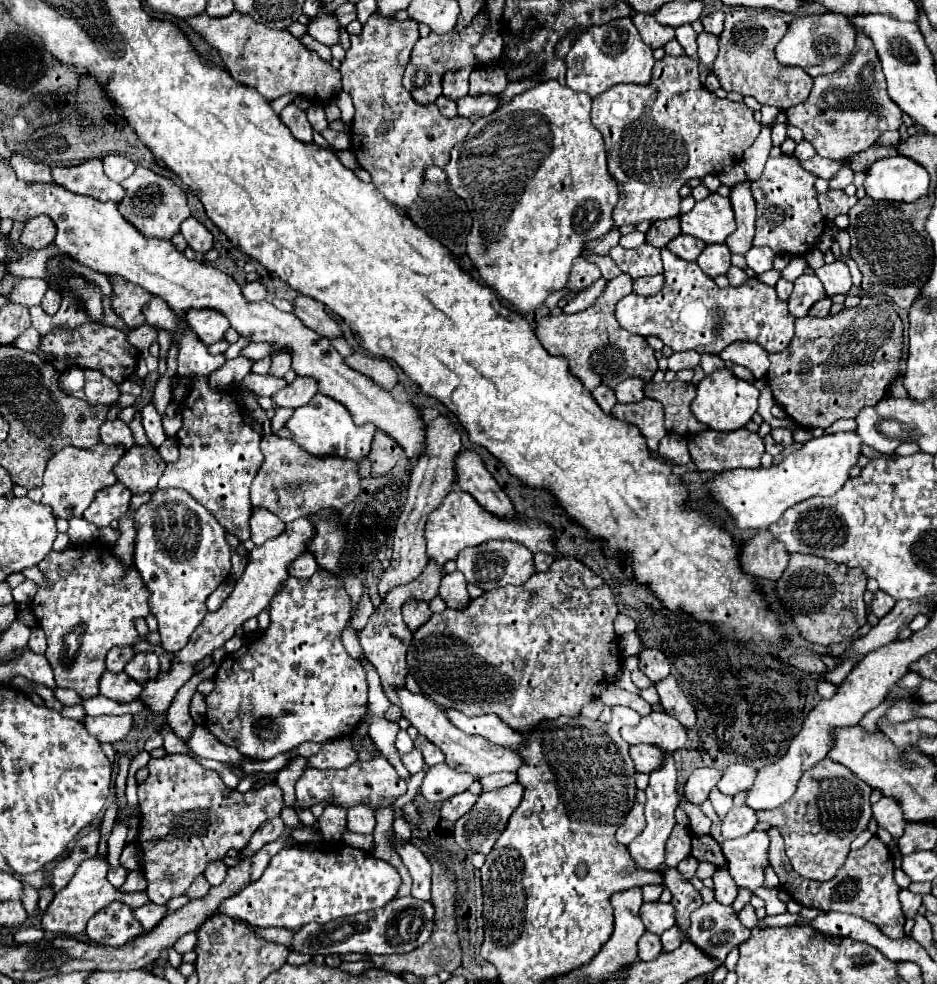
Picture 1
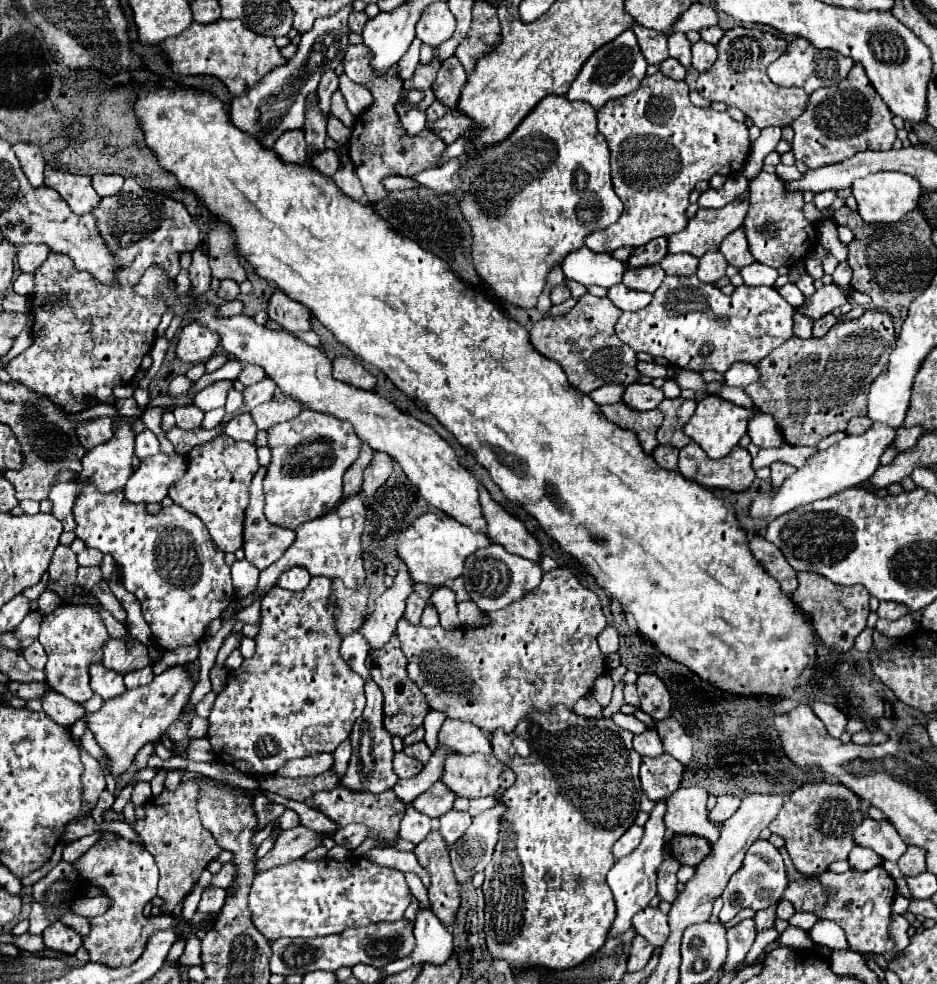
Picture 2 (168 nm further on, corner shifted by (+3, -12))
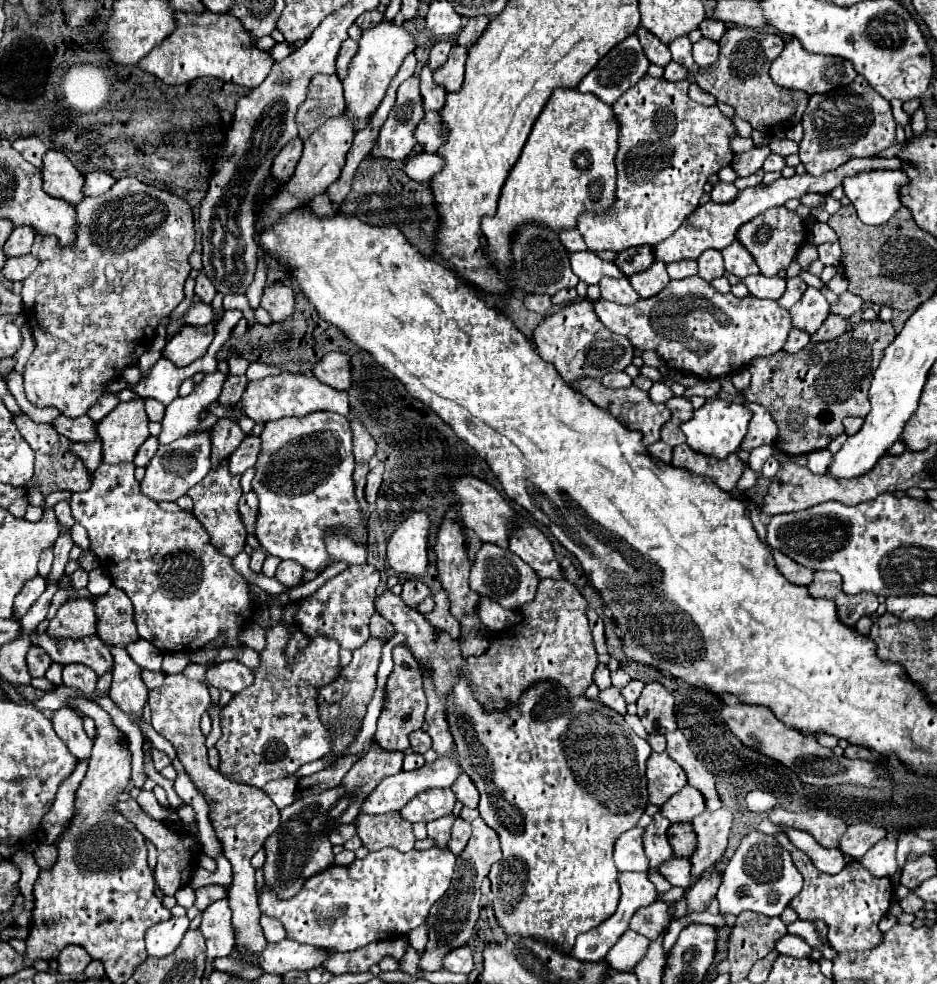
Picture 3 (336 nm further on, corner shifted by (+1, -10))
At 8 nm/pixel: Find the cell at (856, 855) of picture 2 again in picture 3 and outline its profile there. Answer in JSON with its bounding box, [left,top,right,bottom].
[860,838,898,878]

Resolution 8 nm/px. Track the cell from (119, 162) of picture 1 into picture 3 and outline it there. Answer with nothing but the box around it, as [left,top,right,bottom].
[86,172,114,196]

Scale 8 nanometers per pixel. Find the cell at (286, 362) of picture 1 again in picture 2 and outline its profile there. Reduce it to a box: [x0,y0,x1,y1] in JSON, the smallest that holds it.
[220,378,276,424]

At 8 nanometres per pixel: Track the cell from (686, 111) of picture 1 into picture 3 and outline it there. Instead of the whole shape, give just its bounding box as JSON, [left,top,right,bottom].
[578,76,738,252]

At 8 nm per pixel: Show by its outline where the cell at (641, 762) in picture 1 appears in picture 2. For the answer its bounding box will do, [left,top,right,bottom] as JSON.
[640,754,684,802]

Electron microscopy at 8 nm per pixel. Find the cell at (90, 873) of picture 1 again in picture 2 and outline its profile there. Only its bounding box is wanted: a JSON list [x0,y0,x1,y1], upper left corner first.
[42,924,82,956]

